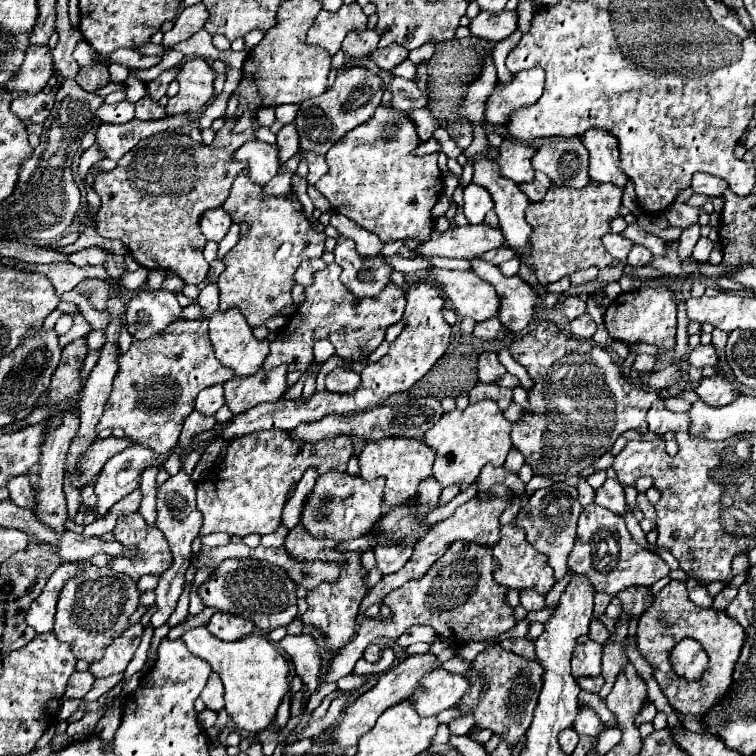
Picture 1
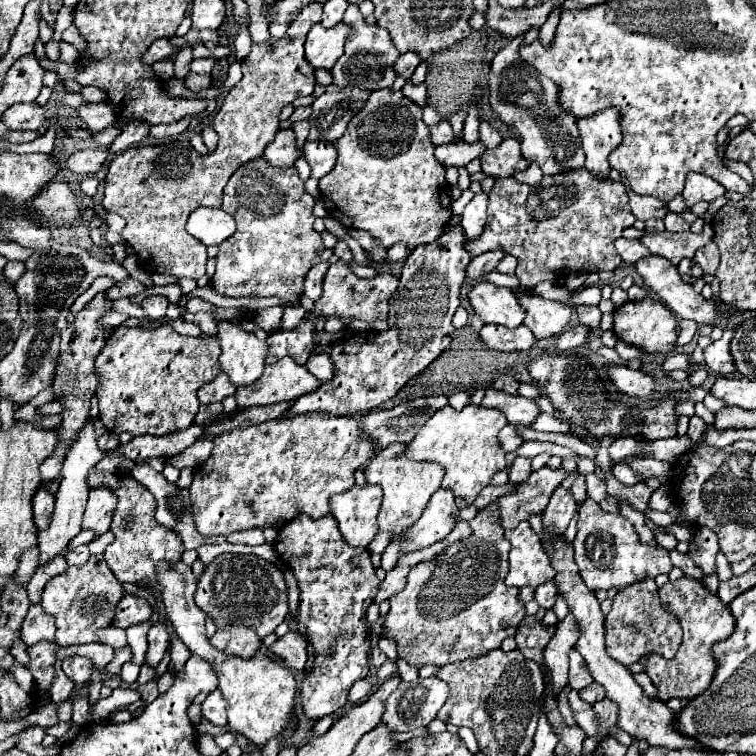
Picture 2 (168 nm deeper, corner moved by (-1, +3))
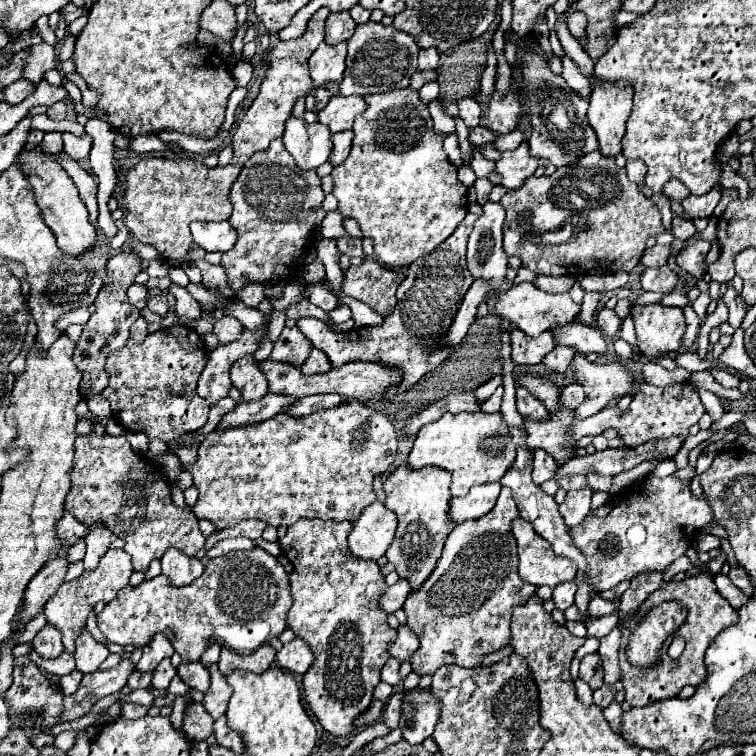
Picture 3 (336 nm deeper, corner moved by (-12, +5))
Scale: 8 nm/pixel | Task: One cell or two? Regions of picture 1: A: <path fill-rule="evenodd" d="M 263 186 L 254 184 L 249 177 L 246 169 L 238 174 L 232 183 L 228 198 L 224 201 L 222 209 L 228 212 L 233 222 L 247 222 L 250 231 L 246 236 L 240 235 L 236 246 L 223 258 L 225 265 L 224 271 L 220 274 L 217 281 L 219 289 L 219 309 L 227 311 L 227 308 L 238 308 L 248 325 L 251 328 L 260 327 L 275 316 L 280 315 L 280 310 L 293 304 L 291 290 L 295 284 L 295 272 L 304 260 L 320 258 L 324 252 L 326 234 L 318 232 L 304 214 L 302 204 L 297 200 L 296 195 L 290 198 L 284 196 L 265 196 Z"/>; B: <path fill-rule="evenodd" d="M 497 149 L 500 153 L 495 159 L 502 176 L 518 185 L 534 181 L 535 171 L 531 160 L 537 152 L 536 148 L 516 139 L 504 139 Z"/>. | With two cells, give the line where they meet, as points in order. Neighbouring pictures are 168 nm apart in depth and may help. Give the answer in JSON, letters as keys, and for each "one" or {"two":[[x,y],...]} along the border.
{"A":"one","B":"one"}

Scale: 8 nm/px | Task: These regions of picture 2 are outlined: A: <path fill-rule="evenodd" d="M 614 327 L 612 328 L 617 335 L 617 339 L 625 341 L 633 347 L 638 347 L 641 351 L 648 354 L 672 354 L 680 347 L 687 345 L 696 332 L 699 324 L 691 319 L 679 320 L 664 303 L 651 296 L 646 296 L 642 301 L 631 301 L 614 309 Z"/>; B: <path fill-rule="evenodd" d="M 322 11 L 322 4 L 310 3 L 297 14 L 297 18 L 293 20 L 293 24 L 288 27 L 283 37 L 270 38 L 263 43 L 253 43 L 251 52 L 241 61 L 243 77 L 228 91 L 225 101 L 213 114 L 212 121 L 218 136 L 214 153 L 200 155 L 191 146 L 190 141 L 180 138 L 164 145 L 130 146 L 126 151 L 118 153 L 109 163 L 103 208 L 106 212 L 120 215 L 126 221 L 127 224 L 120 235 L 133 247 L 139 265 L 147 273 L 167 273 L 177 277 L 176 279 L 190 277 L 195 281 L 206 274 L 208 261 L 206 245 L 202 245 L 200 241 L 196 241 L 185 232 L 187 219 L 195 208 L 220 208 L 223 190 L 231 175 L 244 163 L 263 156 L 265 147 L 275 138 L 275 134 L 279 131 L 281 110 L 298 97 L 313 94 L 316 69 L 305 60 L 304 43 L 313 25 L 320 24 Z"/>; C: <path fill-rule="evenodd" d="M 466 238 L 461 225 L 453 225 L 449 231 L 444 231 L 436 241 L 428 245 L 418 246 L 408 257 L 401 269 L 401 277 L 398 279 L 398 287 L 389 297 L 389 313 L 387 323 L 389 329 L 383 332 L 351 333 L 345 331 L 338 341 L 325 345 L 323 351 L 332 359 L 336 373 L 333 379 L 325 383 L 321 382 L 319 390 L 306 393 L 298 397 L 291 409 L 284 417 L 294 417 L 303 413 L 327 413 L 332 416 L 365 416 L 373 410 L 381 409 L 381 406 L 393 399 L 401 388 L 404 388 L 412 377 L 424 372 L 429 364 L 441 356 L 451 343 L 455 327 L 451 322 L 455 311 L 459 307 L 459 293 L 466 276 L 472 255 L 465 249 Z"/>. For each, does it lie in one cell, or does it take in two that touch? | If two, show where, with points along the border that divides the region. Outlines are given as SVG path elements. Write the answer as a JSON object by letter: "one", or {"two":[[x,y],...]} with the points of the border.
{"A":{"two":[[679,320],[677,324],[677,338],[673,345],[675,349]]},"B":"one","C":"one"}

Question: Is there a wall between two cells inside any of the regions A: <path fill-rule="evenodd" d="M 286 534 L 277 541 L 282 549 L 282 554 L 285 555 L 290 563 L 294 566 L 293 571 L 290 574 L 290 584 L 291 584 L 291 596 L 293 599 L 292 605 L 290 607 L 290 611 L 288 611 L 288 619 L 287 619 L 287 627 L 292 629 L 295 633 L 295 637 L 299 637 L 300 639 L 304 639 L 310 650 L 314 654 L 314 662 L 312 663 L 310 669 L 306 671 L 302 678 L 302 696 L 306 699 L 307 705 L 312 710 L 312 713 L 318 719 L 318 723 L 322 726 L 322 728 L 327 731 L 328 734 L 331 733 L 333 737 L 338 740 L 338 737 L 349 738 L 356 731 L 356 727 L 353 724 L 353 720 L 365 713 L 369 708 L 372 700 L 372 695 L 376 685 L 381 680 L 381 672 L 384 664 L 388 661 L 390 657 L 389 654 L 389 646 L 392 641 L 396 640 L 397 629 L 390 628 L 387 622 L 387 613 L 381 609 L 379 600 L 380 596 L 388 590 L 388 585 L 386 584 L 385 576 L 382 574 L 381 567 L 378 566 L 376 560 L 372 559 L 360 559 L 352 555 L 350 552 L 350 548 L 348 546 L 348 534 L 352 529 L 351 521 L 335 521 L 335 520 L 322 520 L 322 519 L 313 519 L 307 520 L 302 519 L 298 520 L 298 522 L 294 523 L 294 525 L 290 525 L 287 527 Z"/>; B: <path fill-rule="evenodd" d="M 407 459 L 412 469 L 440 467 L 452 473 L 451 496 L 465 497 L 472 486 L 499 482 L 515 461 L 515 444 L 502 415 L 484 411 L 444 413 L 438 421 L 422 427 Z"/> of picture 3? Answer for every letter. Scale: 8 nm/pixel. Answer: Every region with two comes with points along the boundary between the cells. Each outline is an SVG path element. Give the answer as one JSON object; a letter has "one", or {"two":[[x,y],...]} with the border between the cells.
{"A":"one","B":"one"}

